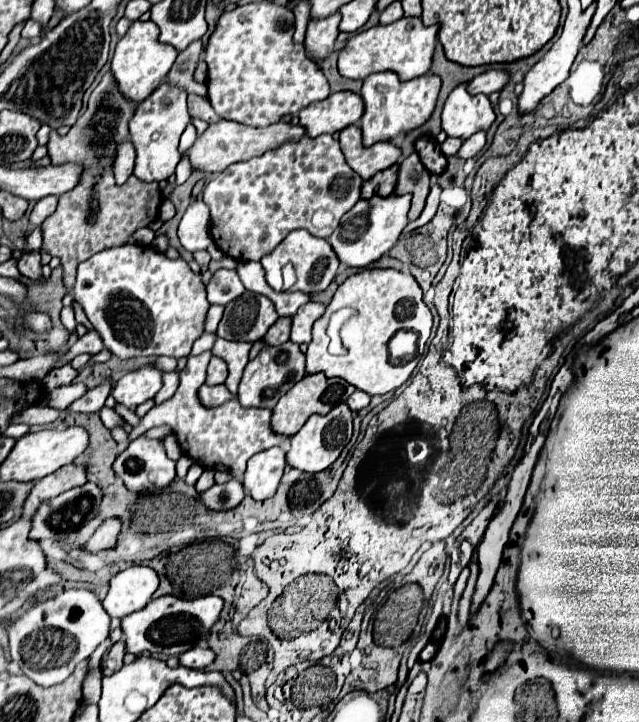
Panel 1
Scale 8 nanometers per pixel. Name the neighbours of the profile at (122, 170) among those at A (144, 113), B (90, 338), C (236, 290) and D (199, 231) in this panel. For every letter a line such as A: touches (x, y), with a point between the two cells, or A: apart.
A: touches (135, 153)
B: apart
C: apart
D: apart

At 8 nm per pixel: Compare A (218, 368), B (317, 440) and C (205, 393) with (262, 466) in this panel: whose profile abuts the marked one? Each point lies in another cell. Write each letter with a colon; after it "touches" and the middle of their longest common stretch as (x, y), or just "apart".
A: apart
B: touches (285, 456)
C: apart

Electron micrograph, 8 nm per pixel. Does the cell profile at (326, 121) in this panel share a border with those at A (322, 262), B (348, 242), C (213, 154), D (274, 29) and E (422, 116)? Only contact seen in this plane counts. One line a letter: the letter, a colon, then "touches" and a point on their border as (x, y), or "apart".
A: apart
B: apart
C: touches (303, 128)
D: touches (312, 102)
E: touches (364, 107)

